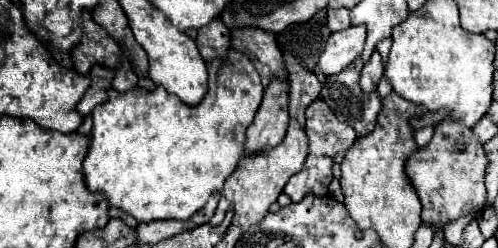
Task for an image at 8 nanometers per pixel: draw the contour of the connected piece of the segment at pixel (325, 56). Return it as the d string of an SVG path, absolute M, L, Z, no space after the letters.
M351 26L341 32L333 32L317 60L317 68L325 76L339 74L345 70L359 54L363 52L365 46L365 28L361 26Z

